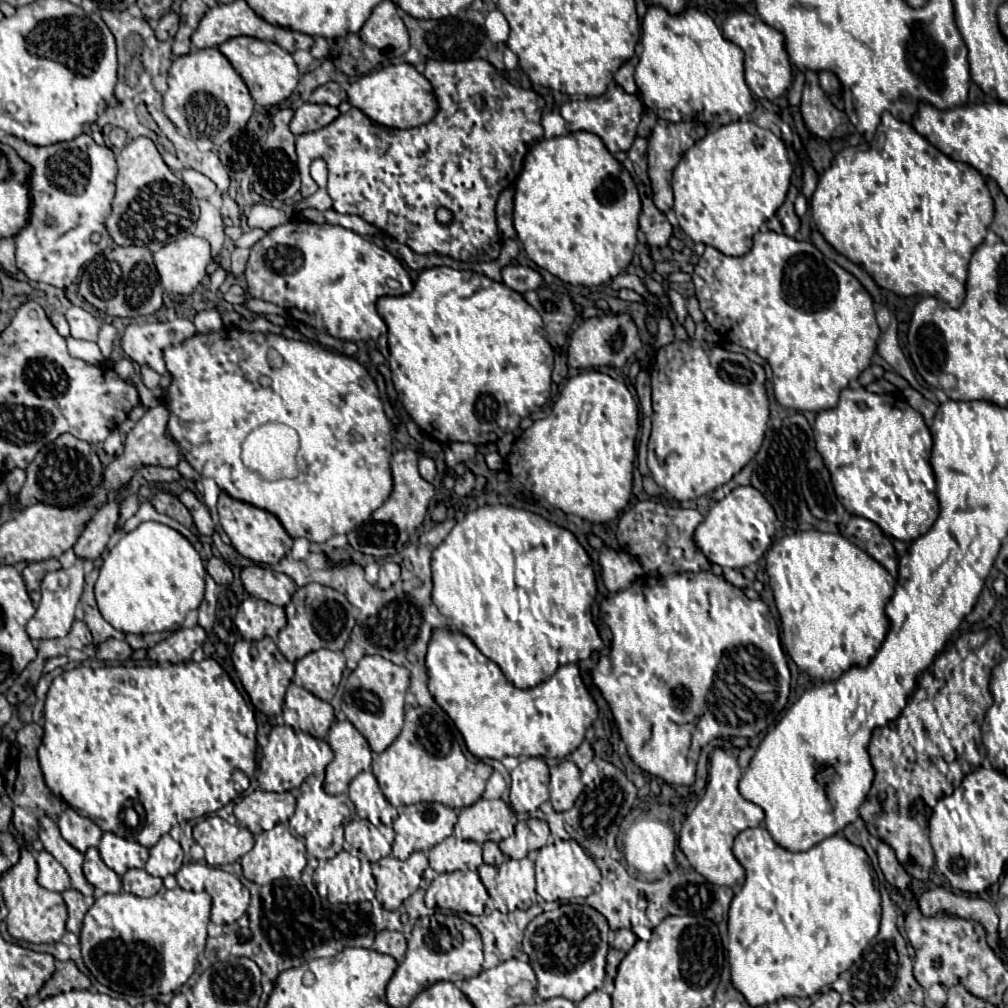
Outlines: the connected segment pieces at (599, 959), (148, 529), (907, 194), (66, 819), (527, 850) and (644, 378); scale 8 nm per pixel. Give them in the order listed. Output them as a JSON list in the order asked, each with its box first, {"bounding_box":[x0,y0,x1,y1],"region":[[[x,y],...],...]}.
[{"bounding_box":[522,905,608,1003],"region":[[[560,905],[556,911],[534,917],[524,933],[522,951],[530,959],[530,967],[538,977],[536,993],[542,999],[566,997],[574,1003],[602,987],[604,965],[608,953],[608,923],[588,905]]]},{"bounding_box":[94,521,206,635],"region":[[[148,521],[148,523],[140,523],[134,531],[126,533],[116,543],[116,547],[108,551],[108,557],[100,567],[100,577],[96,581],[94,593],[96,593],[96,601],[102,617],[114,629],[124,633],[136,633],[136,635],[160,633],[160,631],[168,631],[172,627],[182,625],[186,613],[192,609],[198,609],[204,597],[204,577],[206,577],[204,563],[198,551],[190,545],[190,541],[178,531],[170,529],[168,525]]]},{"bounding_box":[812,113,994,309],"region":[[[890,113],[882,115],[882,133],[882,149],[870,147],[858,151],[858,148],[848,147],[834,157],[812,195],[812,219],[824,239],[840,255],[848,257],[872,275],[882,289],[904,297],[928,293],[956,309],[964,301],[964,283],[972,251],[984,241],[994,217],[990,191],[982,175],[972,165],[958,163],[944,155],[918,135],[912,125],[894,119]]]},{"bounding_box":[58,807,102,853],"region":[[[68,807],[58,817],[58,829],[60,829],[62,837],[82,853],[88,847],[96,847],[100,841],[100,835],[102,835],[102,829],[92,819],[78,815],[72,807]]]},{"bounding_box":[499,823,546,859],"region":[[[518,823],[516,833],[499,844],[502,852],[512,859],[522,859],[546,845],[546,840],[538,839],[524,823]]]},{"bounding_box":[634,370,652,415],"region":[[[640,370],[638,375],[636,375],[634,387],[636,387],[636,393],[638,393],[638,399],[640,399],[640,405],[642,405],[644,415],[650,415],[652,413],[652,393],[650,375],[647,371]]]}]

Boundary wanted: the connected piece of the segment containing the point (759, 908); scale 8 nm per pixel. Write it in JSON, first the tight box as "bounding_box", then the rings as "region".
{"bounding_box":[727,827,882,1007],"region":[[[756,827],[756,829],[746,829],[746,831],[738,833],[738,837],[734,841],[734,857],[746,869],[746,883],[744,883],[742,891],[732,899],[730,904],[728,913],[729,945],[727,952],[730,969],[732,969],[732,983],[746,997],[750,1007],[760,1007],[760,1005],[772,1003],[772,1001],[776,1001],[780,997],[814,997],[822,987],[832,985],[834,979],[838,979],[840,973],[848,971],[852,967],[852,963],[860,959],[860,955],[862,955],[864,947],[870,943],[870,939],[874,939],[874,935],[878,933],[880,917],[882,917],[882,907],[880,907],[880,893],[878,893],[875,886],[869,858],[862,847],[850,843],[846,837],[832,835],[832,837],[824,839],[822,843],[814,845],[812,849],[808,849],[804,853],[792,853],[792,851],[786,851],[784,847],[780,847],[770,837],[770,833],[764,827]]]}

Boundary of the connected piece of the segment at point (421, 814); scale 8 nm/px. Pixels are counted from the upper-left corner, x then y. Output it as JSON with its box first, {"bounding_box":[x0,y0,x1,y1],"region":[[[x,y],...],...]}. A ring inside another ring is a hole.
{"bounding_box":[392,803,456,861],"region":[[[414,803],[414,805],[406,805],[400,815],[394,821],[394,831],[396,831],[396,839],[392,843],[392,855],[400,861],[408,859],[414,851],[428,851],[430,847],[438,845],[440,841],[444,841],[446,837],[452,835],[456,825],[456,811],[442,805],[442,803]]]}

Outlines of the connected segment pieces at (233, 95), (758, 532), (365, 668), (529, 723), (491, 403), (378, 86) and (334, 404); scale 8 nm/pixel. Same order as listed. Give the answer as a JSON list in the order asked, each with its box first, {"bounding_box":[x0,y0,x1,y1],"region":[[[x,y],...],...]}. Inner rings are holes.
[{"bounding_box":[164,49,254,145],"region":[[[198,49],[176,57],[168,69],[168,91],[164,93],[164,113],[180,129],[184,137],[208,139],[222,145],[232,135],[240,133],[252,117],[254,101],[246,83],[234,71],[220,49]]]},{"bounding_box":[694,485,776,569],"region":[[[752,485],[736,487],[730,495],[710,507],[708,515],[694,531],[694,543],[698,543],[698,549],[706,555],[706,559],[710,559],[710,563],[742,569],[756,563],[772,544],[773,525],[769,520],[776,520],[776,515],[762,493]]]},{"bounding_box":[342,655,410,753],"region":[[[380,655],[362,657],[350,673],[342,695],[342,711],[348,721],[368,739],[374,753],[382,753],[400,733],[404,719],[404,695],[408,691],[410,673],[406,667],[390,663]]]},{"bounding_box":[426,631,598,759],"region":[[[436,631],[428,645],[426,667],[430,693],[460,729],[468,751],[478,759],[554,757],[564,759],[580,747],[586,729],[598,717],[598,707],[580,679],[578,665],[560,665],[558,671],[534,689],[514,687],[500,667],[484,657],[462,633]]]},{"bounding_box":[378,267,554,445],"region":[[[432,267],[432,269],[424,269],[414,285],[414,291],[402,297],[380,297],[378,303],[378,313],[382,315],[382,319],[388,325],[388,347],[389,358],[388,365],[392,373],[392,381],[398,398],[402,401],[404,409],[410,413],[412,421],[430,437],[436,439],[440,443],[448,443],[448,441],[458,441],[458,443],[474,443],[474,445],[482,445],[482,443],[490,443],[500,439],[504,433],[512,431],[514,427],[518,427],[520,419],[536,413],[542,409],[542,405],[548,401],[550,397],[550,373],[554,367],[554,353],[550,343],[546,341],[544,329],[540,325],[542,317],[538,315],[538,311],[534,311],[520,293],[516,293],[514,289],[496,283],[480,273],[474,271],[456,271],[450,267]],[[498,399],[504,401],[504,407],[508,411],[508,425],[498,425]]]},{"bounding_box":[348,63,438,129],"region":[[[408,63],[388,65],[372,75],[360,77],[348,89],[348,103],[360,109],[374,123],[380,123],[384,127],[396,127],[396,129],[410,129],[410,127],[424,125],[436,115],[438,109],[432,85],[422,73],[418,73]]]},{"bounding_box":[162,327,392,543],"region":[[[224,327],[220,331],[194,333],[190,339],[168,347],[164,351],[164,361],[170,375],[162,399],[170,413],[166,435],[202,477],[212,477],[230,497],[276,515],[290,537],[306,537],[308,541],[324,543],[338,533],[348,533],[364,523],[392,493],[390,421],[382,409],[374,379],[356,359],[274,333]],[[262,375],[272,379],[270,387],[260,385],[258,379]],[[268,421],[280,421],[298,431],[298,479],[270,483],[242,465],[240,443],[254,427]]]}]

